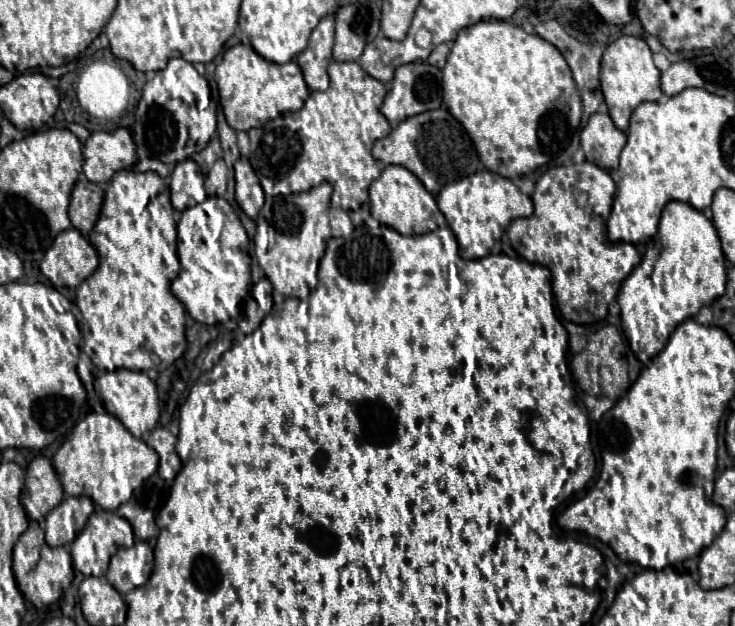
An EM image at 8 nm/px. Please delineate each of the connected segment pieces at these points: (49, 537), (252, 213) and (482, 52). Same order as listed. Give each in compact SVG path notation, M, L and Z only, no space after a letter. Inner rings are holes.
M65 498L45 518L45 540L51 548L69 546L75 536L75 510L81 506L81 498Z
M239 158L235 162L235 200L241 210L253 220L257 218L265 202L265 193L259 184L259 178L247 158Z
M481 20L481 22L473 24L473 26L467 26L467 30L461 30L457 34L457 38L453 42L453 48L451 48L449 56L447 56L447 64L445 64L442 71L441 89L443 102L445 102L447 110L463 124L463 128L471 136L481 162L487 166L487 170L491 170L491 172L495 172L499 176L505 176L505 178L517 178L517 176L529 174L529 172L549 164L557 156L561 156L563 150L569 146L569 142L571 142L571 138L573 138L573 134L575 134L575 130L579 128L579 122L581 122L581 98L579 98L575 80L571 76L571 70L569 70L563 54L553 44L543 40L541 36L527 34L523 28L519 28L515 24L509 24L505 20L489 20L489 22Z

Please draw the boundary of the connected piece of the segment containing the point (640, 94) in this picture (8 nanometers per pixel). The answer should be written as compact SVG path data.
M621 36L613 44L609 44L601 58L601 90L609 108L609 116L619 130L627 130L629 118L637 104L641 102L657 102L663 92L659 84L661 72L653 64L651 50L643 42L643 38L635 36Z

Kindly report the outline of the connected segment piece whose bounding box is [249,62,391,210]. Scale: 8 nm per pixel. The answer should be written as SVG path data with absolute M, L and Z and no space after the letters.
M331 62L329 64L331 86L325 92L311 92L305 106L299 112L287 112L267 122L259 130L251 130L251 156L253 168L273 180L275 184L287 182L289 192L305 192L321 182L333 186L333 206L343 210L357 210L369 198L369 184L379 178L381 170L377 160L371 156L371 146L377 138L385 138L391 132L387 118L379 112L383 98L387 94L385 84L371 78L357 62Z

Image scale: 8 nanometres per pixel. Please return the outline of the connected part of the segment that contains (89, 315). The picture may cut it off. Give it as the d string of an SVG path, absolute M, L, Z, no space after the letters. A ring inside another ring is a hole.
M119 170L119 174L115 174L107 184L101 216L93 232L89 234L89 242L99 254L99 268L79 284L75 298L75 304L83 314L83 350L99 368L105 368L107 371L127 368L141 372L149 372L155 368L157 372L161 372L187 350L185 306L169 290L169 278L173 280L180 270L177 256L177 222L173 218L173 212L175 210L169 200L169 186L155 172Z

